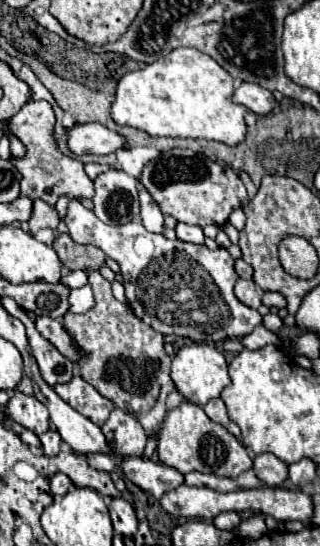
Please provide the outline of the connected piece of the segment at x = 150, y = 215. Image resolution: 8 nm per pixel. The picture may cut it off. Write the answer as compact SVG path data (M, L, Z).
M139 183L139 189L141 189L141 223L145 225L147 231L151 233L163 233L163 213L159 211L157 203L151 199L151 195L145 191L145 187Z

